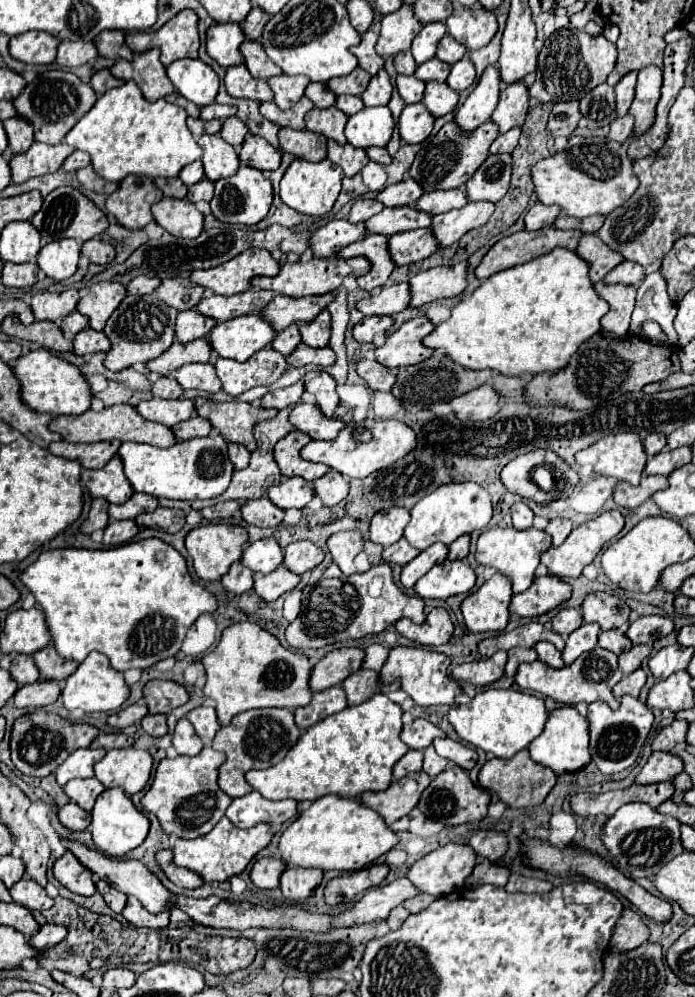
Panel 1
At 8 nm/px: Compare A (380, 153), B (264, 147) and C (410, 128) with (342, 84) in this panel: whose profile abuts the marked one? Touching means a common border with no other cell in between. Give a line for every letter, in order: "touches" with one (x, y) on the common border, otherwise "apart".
A: apart
B: apart
C: apart

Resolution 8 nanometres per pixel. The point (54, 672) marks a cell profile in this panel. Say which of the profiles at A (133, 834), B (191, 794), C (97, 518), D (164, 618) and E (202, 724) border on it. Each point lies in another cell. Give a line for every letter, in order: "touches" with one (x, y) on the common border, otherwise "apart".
A: apart
B: apart
C: apart
D: touches (63, 657)
E: apart

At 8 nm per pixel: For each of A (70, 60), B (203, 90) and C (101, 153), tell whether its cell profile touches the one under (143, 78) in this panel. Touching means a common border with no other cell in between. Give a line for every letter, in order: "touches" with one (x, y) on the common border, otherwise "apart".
A: apart
B: touches (169, 79)
C: touches (141, 92)

